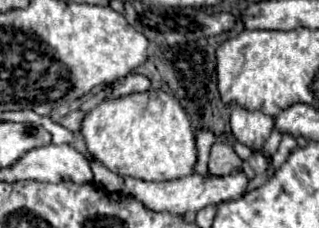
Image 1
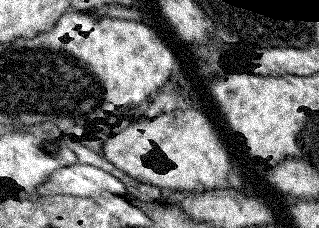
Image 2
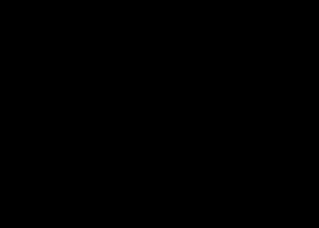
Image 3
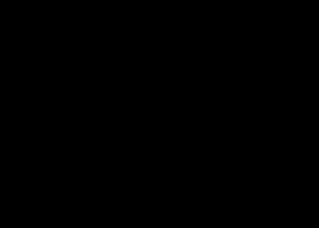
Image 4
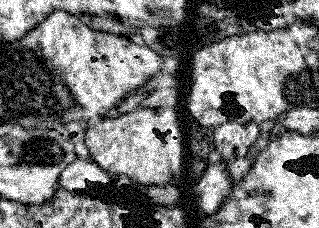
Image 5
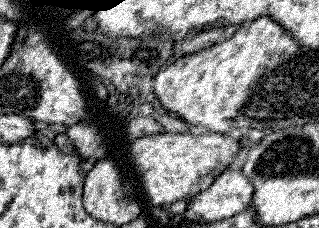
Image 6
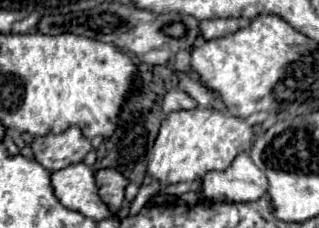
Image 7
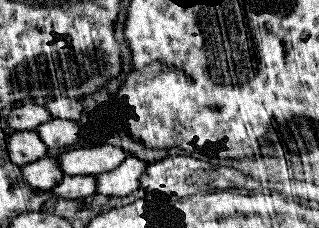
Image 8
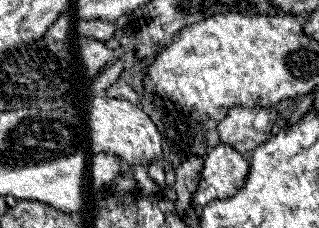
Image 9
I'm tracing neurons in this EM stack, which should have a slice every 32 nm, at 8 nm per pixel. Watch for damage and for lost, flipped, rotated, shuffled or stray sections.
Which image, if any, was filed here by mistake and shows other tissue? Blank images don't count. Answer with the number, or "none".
8

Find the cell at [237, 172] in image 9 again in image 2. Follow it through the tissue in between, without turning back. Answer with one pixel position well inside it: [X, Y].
[232, 210]

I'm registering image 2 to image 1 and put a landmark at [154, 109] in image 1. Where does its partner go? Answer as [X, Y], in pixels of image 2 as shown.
[182, 126]

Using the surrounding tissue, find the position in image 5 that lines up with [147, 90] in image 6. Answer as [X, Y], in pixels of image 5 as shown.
[168, 67]

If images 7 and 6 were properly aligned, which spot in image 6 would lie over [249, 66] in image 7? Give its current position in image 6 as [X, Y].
[210, 88]

